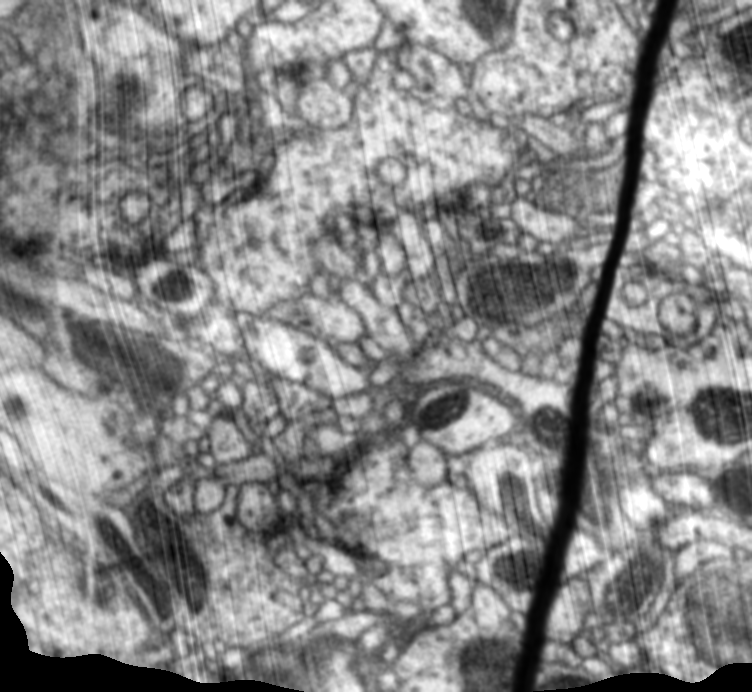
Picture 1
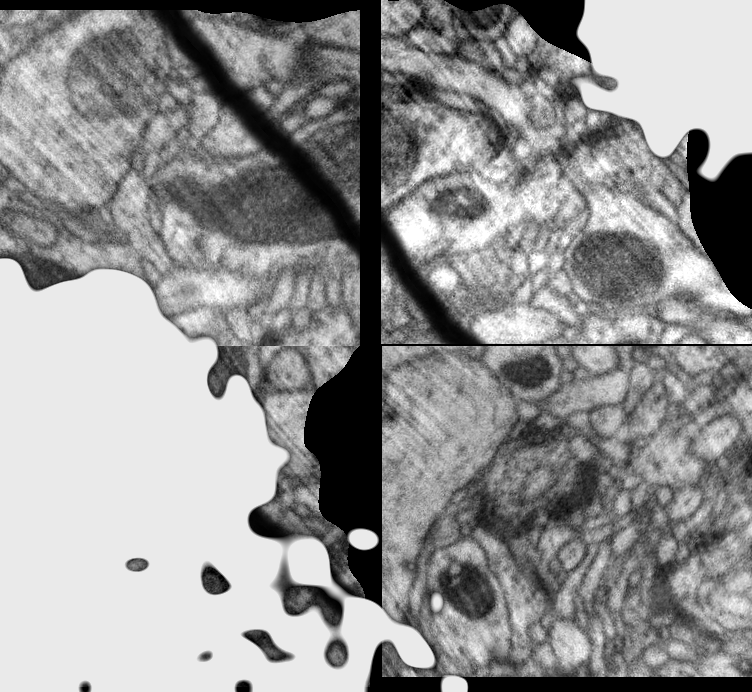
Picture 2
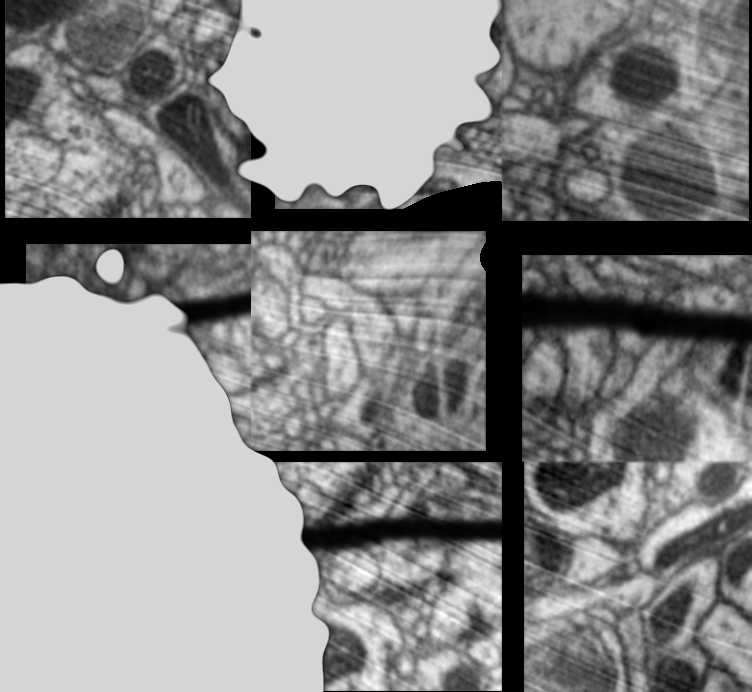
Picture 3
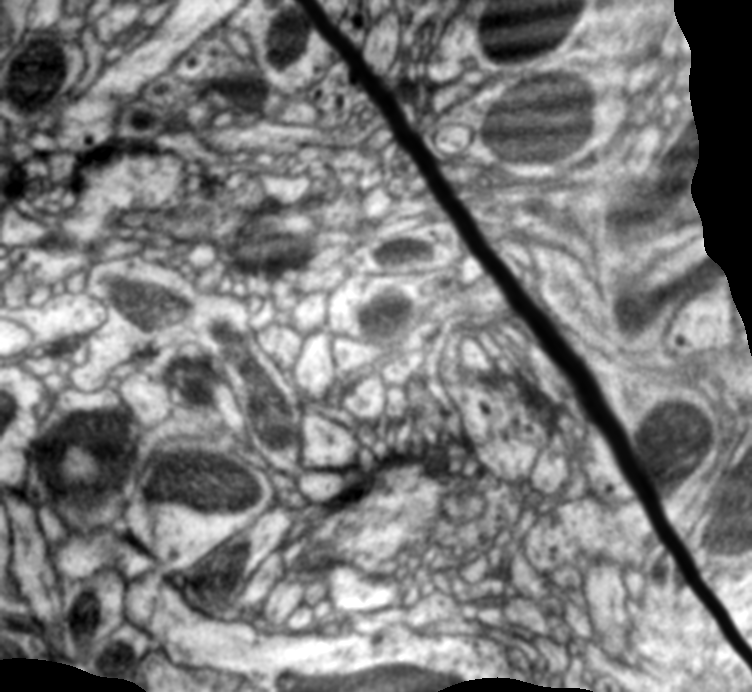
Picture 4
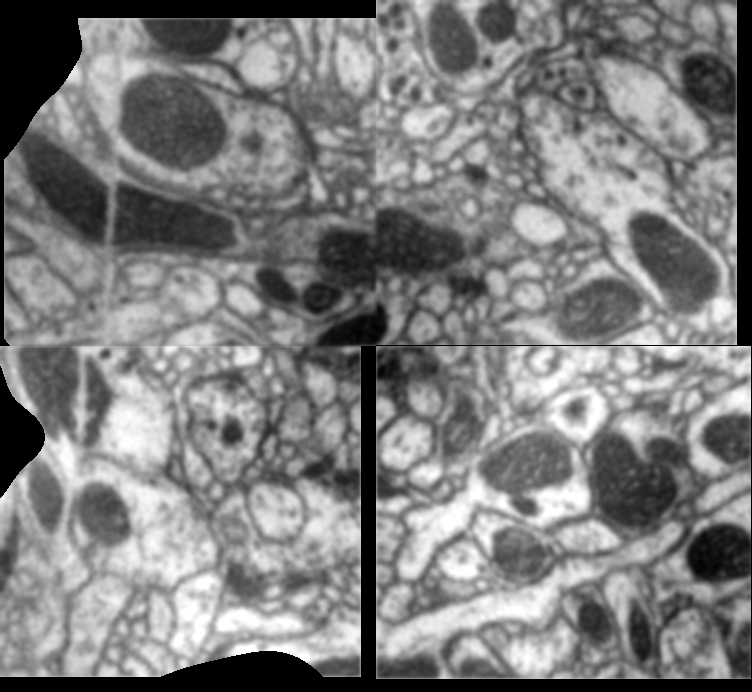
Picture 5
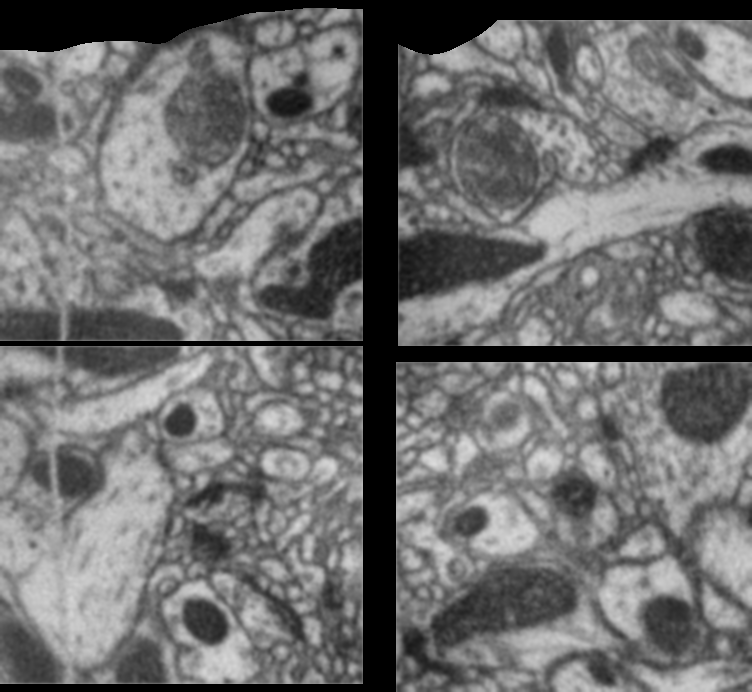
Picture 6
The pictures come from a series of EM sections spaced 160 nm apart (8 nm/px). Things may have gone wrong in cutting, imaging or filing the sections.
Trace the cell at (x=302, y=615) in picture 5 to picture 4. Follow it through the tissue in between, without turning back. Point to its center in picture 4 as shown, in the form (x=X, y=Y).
(x=527, y=614)

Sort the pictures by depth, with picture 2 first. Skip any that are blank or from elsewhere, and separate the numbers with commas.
2, 6, 1, 3, 4, 5

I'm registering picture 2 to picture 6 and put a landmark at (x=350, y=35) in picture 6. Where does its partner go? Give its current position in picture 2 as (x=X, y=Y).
(x=227, y=48)

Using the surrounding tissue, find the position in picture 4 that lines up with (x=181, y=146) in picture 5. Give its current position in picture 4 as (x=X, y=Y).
(x=526, y=149)

